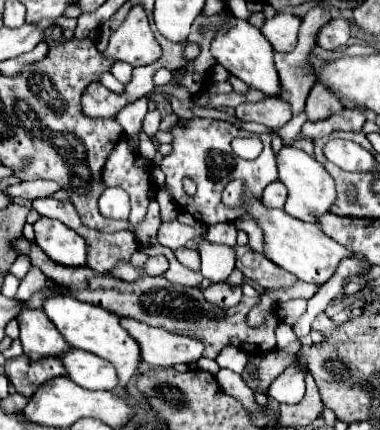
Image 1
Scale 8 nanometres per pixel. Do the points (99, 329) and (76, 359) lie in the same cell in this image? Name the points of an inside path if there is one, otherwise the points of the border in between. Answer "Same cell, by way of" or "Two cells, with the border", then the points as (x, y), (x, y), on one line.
Two cells, with the border (70, 347), (86, 350), (87, 352), (91, 352), (91, 354), (96, 354), (97, 356), (104, 358), (107, 362), (110, 362), (117, 371), (119, 385)

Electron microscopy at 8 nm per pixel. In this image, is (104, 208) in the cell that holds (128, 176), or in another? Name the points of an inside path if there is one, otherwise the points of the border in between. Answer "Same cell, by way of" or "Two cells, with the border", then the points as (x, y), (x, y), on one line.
Two cells, with the border (106, 187), (123, 187), (129, 193), (131, 213), (128, 222)

